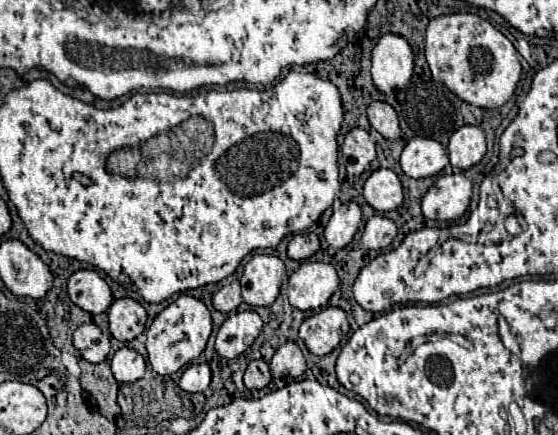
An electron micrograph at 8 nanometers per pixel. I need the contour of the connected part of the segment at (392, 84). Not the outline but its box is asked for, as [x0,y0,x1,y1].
[372,33,414,93]

